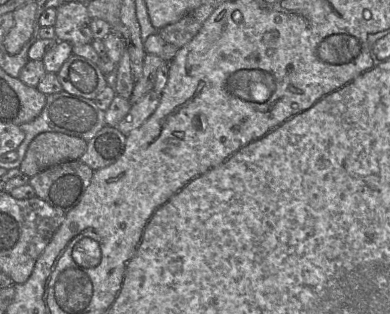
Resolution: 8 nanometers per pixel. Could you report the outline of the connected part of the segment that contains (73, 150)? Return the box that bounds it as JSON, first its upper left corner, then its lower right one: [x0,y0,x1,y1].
[19,131,87,177]

